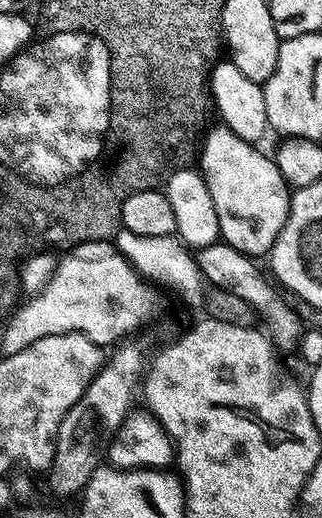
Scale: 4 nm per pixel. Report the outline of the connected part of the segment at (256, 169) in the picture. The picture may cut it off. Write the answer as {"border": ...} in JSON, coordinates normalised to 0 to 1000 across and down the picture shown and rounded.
{"border":[[[674,245],[643,253],[624,272],[621,330],[671,396],[686,461],[761,494],[823,496],[901,411],[907,365],[829,295],[823,301],[780,272],[720,259],[714,247]]]}

